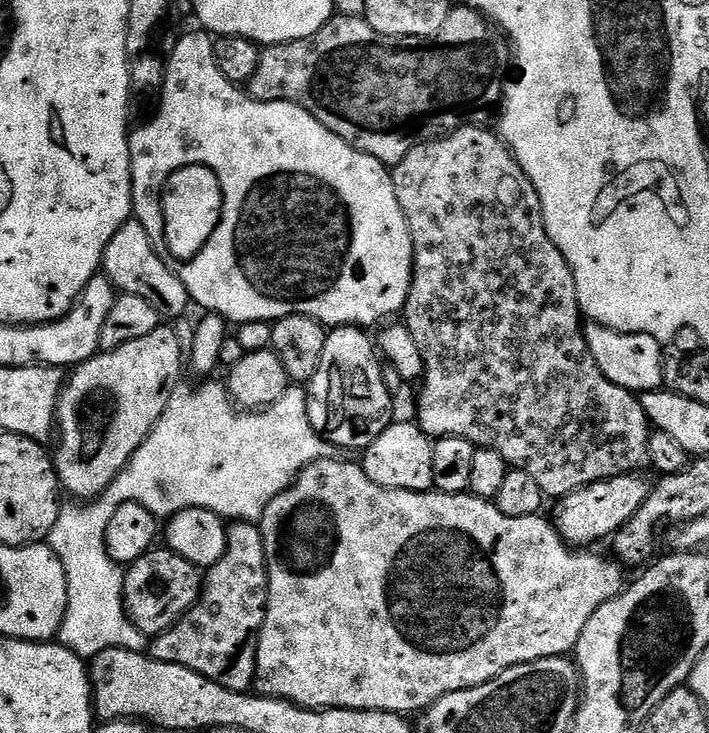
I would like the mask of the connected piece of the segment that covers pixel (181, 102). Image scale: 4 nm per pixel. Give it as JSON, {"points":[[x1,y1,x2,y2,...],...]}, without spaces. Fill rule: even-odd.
{"points":[[199,31,186,33,173,46,172,53,166,56,163,87,158,96,160,113,137,132,135,129,128,141,132,151,132,206,135,219,146,230,162,262,166,262,169,270,182,278,182,286,186,286,189,301,193,305,201,304,205,313,222,316,236,326,263,320,275,322,290,314,302,314,332,328,359,326,372,330,372,327,375,329,399,317,406,306,412,285,412,235,402,214,398,194,394,194,391,171,385,164,378,162,378,158,351,148,345,140,338,138,338,134,326,130,326,126,322,126,322,122,318,122,318,118,311,116,302,106,291,104,288,100,255,100,243,87,231,84,226,74,218,70,213,37,207,31],[195,168,216,175,216,188,220,191,220,217,217,220,214,209,200,208,200,204,214,203,216,196,192,184,196,180]]}

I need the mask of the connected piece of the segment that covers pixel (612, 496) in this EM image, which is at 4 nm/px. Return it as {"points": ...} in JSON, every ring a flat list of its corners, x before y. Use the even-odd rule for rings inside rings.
{"points":[[640,474,615,476,559,497,555,501,554,523,556,532,564,539,564,543,569,546,592,546,588,544,596,544,599,540,606,539,608,535,609,539,619,532,623,524,630,522,630,518,638,514,638,506,646,502,650,484,642,477,643,475]]}

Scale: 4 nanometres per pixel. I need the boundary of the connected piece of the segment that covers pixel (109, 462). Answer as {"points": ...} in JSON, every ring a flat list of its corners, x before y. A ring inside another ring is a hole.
{"points":[[161,326,146,334,146,338,134,338,134,342,126,342,126,346,118,346,118,350,97,352,86,362,71,369,60,392,60,400,56,403,56,426,54,441,54,463,56,476,60,479,61,489,65,493,73,492,80,502,95,500,101,496,120,471,130,462,134,450,146,442,150,430,162,418,162,410,170,402,172,392,181,383,180,363,186,360,182,346,178,346,178,334,175,327]]}

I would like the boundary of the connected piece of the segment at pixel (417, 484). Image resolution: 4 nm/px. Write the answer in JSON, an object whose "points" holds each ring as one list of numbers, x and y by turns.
{"points":[[419,423,389,424,370,446,363,449,362,467,370,482,390,490,410,490,411,492,431,492,434,488,433,441,420,429]]}

